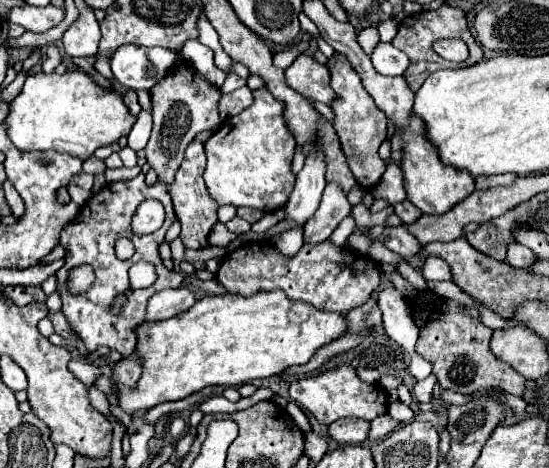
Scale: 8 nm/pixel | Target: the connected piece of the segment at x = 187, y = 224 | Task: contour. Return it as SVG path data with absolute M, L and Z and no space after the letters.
M193 141L189 143L187 151L185 151L185 159L179 167L179 171L175 173L175 181L171 183L171 199L173 199L173 209L175 215L181 223L181 241L187 249L203 249L209 247L207 235L211 233L213 225L217 223L217 209L219 203L209 195L207 187L205 187L205 165L207 165L207 157L205 157L205 149L201 143Z

